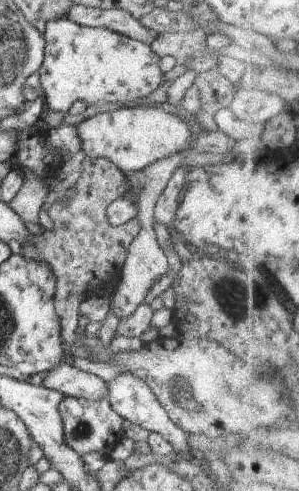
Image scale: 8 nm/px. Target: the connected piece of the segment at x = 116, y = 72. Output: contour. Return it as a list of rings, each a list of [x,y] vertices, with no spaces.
[[[58,19],[45,22],[45,32],[42,34],[44,49],[42,63],[38,68],[39,82],[45,96],[43,115],[34,123],[40,127],[43,135],[51,122],[65,115],[75,101],[83,101],[87,106],[95,103],[119,103],[126,107],[127,103],[150,95],[161,82],[162,73],[157,67],[158,56],[144,42],[127,38],[126,36],[101,28],[77,26],[74,22]]]

